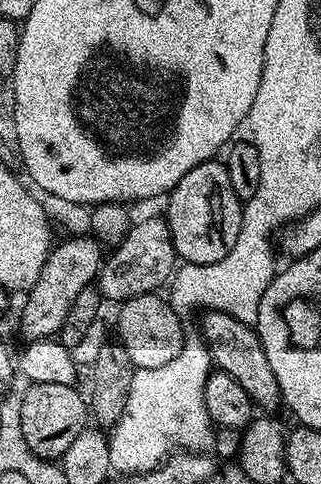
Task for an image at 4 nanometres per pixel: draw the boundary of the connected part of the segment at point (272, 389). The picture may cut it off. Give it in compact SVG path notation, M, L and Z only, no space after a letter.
M210 311L199 316L200 331L203 342L207 343L212 352L213 364L219 370L230 373L242 389L252 398L253 404L260 407L261 412L272 413L277 406L281 406L280 386L278 377L274 377L274 369L270 369L270 361L266 361L266 353L262 349L262 341L256 333L255 326L249 325L243 319L236 319L231 314L221 311Z

